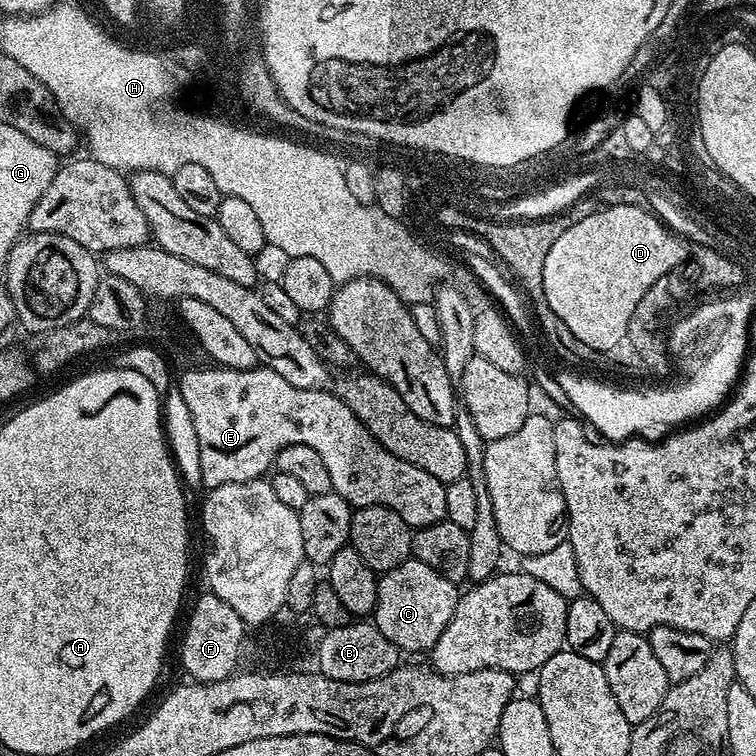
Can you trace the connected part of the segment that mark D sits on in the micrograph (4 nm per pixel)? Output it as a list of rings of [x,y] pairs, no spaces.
[[[635,203],[610,204],[600,208],[594,214],[583,216],[574,222],[574,226],[570,226],[570,230],[562,230],[562,234],[554,241],[554,246],[550,246],[550,254],[546,254],[546,266],[542,266],[542,286],[546,290],[546,302],[550,302],[550,310],[554,310],[561,324],[577,336],[578,342],[594,342],[596,352],[599,348],[610,348],[613,338],[622,334],[622,322],[628,317],[630,302],[635,302],[638,294],[644,292],[648,284],[652,284],[652,279],[660,275],[662,269],[670,267],[670,262],[677,261],[682,252],[682,249],[678,247],[680,239],[681,237],[671,231],[657,215],[646,208],[639,208]]]

